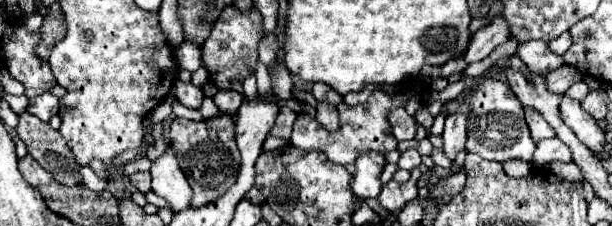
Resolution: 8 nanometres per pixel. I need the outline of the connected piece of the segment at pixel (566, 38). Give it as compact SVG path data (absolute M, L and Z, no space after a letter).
M563 33L563 35L559 35L557 39L553 39L553 41L549 43L549 49L551 49L553 53L557 53L557 55L563 55L569 47L571 47L571 35L569 35L569 33Z

